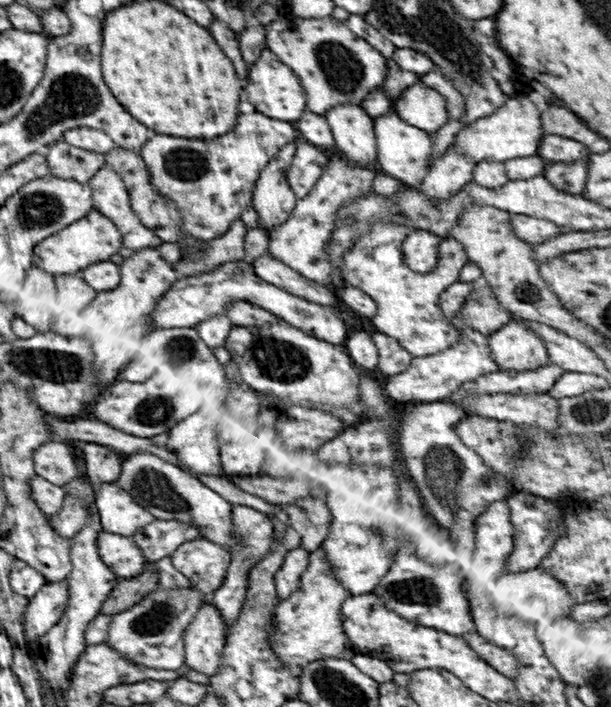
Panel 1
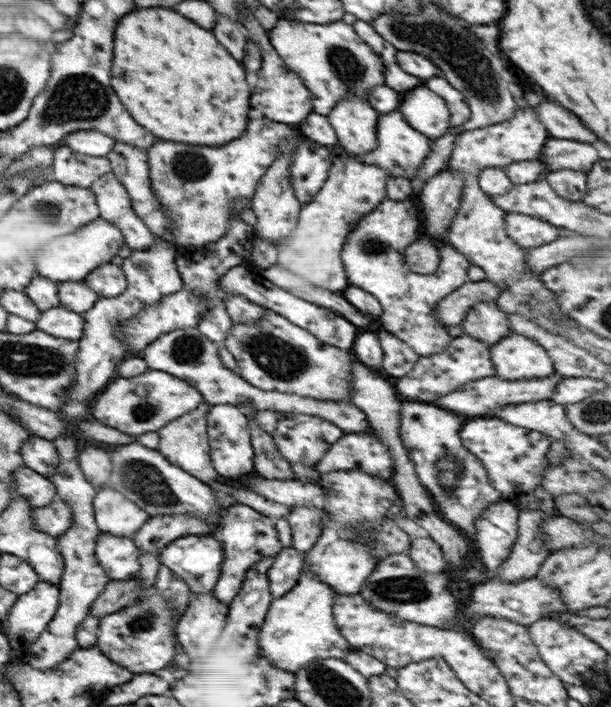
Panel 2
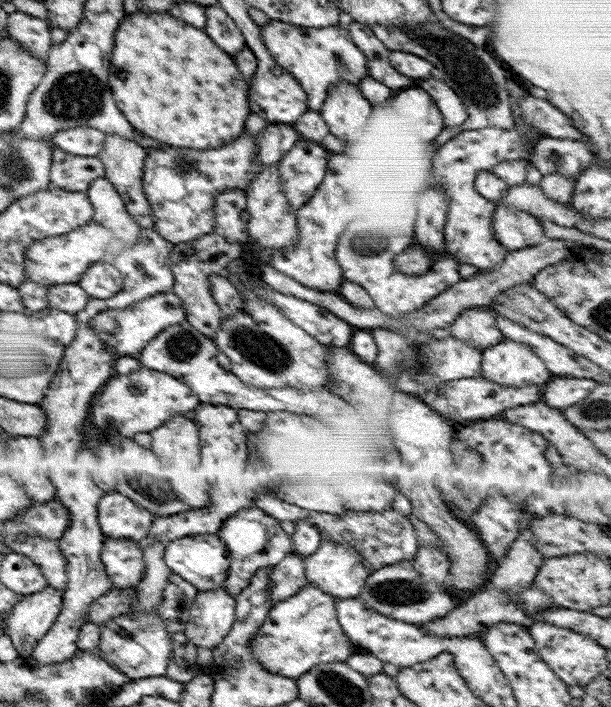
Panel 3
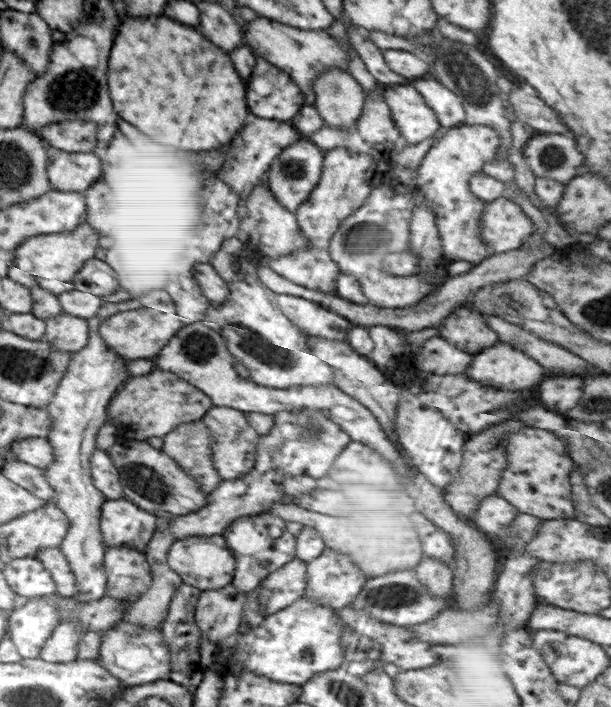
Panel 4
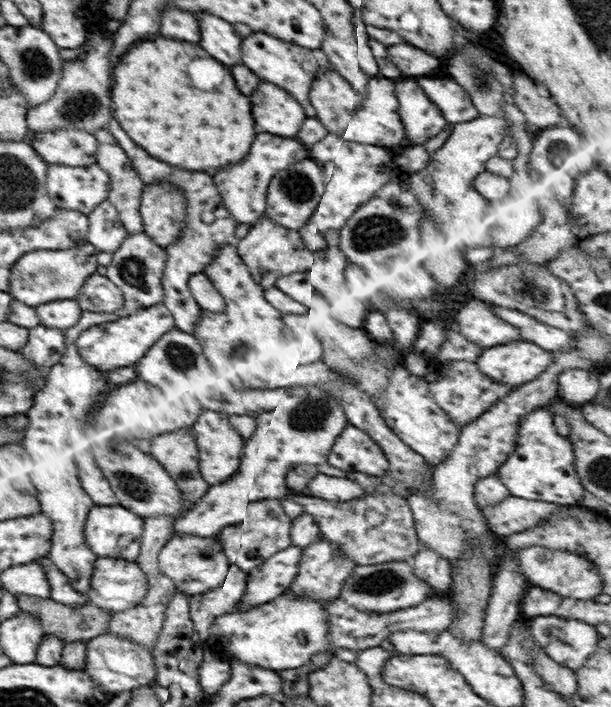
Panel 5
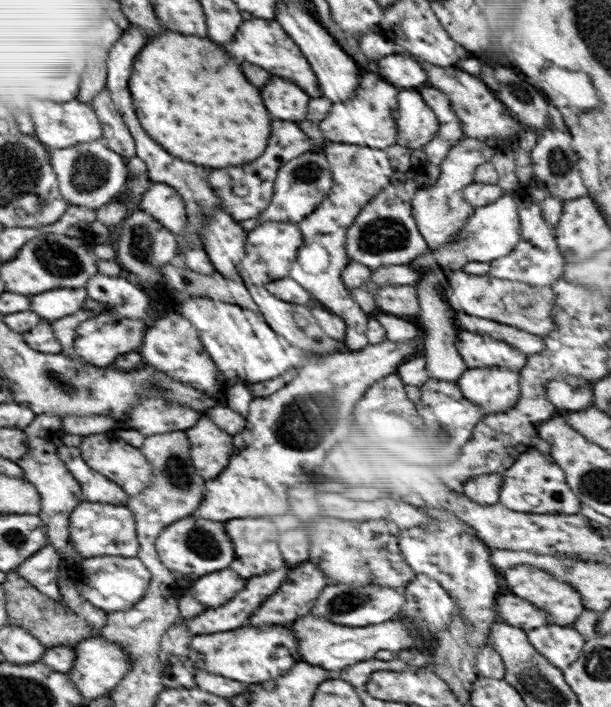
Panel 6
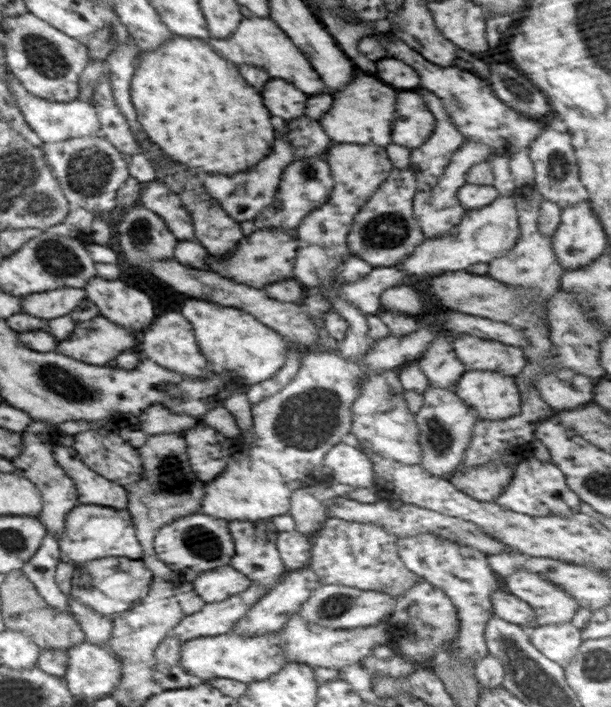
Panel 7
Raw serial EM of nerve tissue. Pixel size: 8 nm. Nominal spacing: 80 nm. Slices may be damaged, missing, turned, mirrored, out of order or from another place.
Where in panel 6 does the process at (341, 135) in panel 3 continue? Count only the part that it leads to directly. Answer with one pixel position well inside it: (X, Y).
(339, 76)

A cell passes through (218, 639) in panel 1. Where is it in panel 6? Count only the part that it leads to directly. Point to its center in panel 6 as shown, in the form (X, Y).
(215, 590)

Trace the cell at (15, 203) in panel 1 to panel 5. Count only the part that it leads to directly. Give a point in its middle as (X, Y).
(67, 230)

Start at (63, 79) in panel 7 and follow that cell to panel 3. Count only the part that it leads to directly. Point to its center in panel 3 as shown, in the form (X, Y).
(34, 34)

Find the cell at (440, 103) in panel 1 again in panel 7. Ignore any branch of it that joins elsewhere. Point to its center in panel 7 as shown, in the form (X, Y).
(413, 124)

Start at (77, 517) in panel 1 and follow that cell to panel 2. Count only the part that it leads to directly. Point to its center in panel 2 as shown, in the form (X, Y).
(54, 519)

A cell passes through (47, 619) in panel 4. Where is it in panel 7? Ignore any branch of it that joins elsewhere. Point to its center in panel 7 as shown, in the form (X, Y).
(17, 651)

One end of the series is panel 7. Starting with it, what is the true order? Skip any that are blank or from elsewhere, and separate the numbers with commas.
7, 6, 5, 4, 3, 2, 1

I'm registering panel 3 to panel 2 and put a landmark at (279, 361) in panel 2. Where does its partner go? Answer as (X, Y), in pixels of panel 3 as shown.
(274, 361)

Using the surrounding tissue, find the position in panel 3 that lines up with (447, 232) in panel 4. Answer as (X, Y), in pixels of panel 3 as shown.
(452, 235)

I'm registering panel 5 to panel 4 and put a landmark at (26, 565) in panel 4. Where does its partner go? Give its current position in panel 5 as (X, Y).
(18, 569)

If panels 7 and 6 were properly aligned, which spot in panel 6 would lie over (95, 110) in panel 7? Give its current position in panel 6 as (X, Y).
(95, 110)

